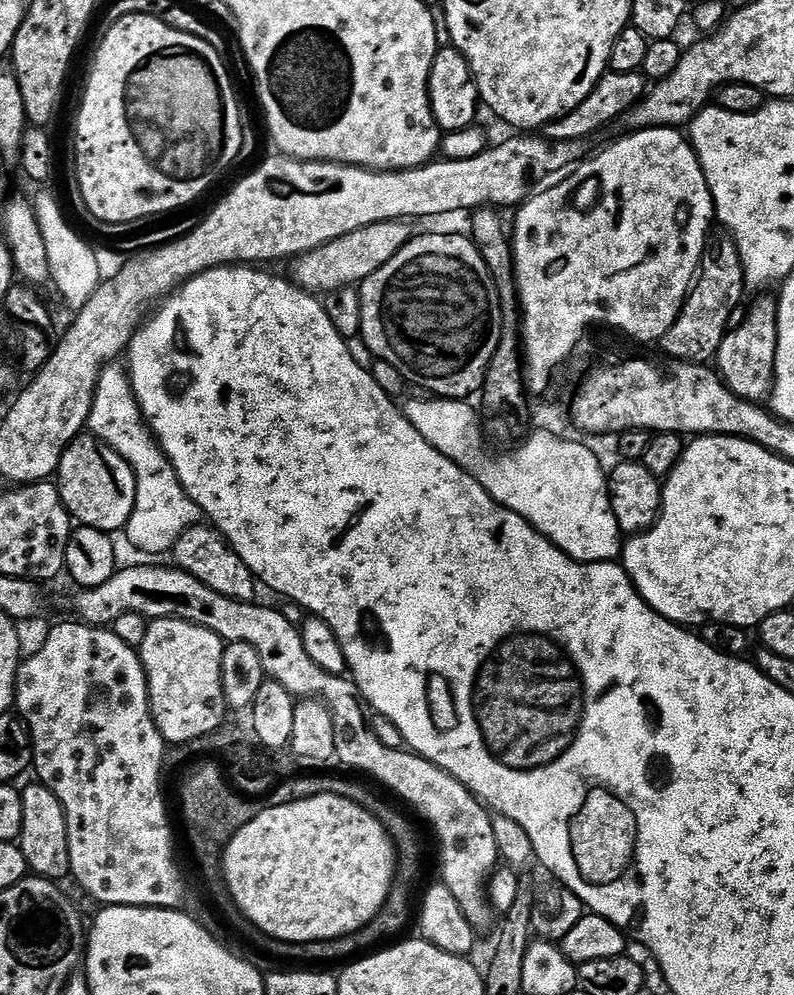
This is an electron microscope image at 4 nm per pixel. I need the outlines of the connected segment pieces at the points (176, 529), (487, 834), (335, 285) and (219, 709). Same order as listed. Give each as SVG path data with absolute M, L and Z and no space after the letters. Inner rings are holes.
M117 366L105 367L100 373L100 380L96 383L96 392L92 396L92 409L88 415L87 427L90 429L91 435L105 440L117 454L125 460L134 470L134 478L136 479L136 505L128 519L128 527L126 535L128 540L140 552L145 552L145 557L156 558L152 556L160 556L169 553L172 543L178 539L180 534L188 528L195 528L205 519L202 509L194 502L194 498L190 498L190 494L186 494L186 490L182 486L182 482L178 478L178 474L174 470L174 466L168 461L168 455L164 453L160 446L160 441L152 434L152 429L148 427L144 413L140 411L140 403L136 401L136 396L132 392L132 382L127 371L124 372Z
M305 652L304 668L292 664L292 672L284 672L284 680L279 684L296 698L312 698L319 694L332 718L335 759L370 774L429 820L440 842L441 879L448 890L452 892L452 876L460 876L460 872L468 872L468 868L480 868L484 878L491 880L498 866L499 853L487 807L464 784L436 764L410 750L386 747L378 742L367 715L364 716L365 709L354 680L322 670Z
M407 219L387 220L381 224L371 224L354 230L342 238L331 240L328 244L321 244L295 261L297 264L292 272L292 280L305 292L313 294L327 294L337 292L340 288L359 285L366 278L370 278L374 270L384 266L402 245L412 239L414 229L408 223Z
M153 620L146 630L146 638L138 649L144 672L148 675L148 701L152 715L157 717L156 725L169 745L188 744L200 740L212 731L217 731L216 723L226 712L224 691L222 690L222 654L225 641L218 634L185 620ZM188 716L208 716L208 721L188 720Z

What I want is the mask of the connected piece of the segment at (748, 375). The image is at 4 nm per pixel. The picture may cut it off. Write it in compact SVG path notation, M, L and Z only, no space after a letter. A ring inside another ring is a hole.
M766 294L757 295L757 300L752 305L750 305L751 303L747 305L747 308L749 308L748 313L744 316L744 321L740 325L737 323L735 327L724 333L724 341L722 346L718 346L714 361L724 385L734 394L741 396L743 400L751 400L753 402L761 401L762 396L767 397L769 395L776 373L776 351L778 350L778 300L775 295L762 295Z

